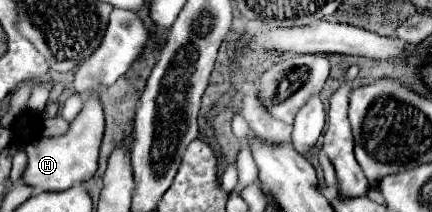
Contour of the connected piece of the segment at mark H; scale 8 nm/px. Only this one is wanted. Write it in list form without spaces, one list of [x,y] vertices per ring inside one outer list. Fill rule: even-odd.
[[[89,96],[83,104],[83,110],[71,122],[67,134],[53,138],[41,136],[25,144],[27,168],[21,176],[21,182],[33,188],[33,192],[59,192],[93,178],[97,170],[101,138],[103,138],[103,108],[95,96]]]

